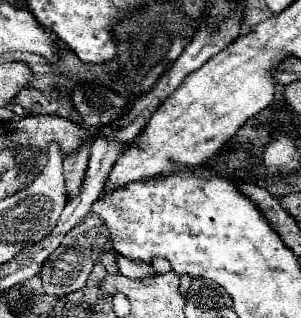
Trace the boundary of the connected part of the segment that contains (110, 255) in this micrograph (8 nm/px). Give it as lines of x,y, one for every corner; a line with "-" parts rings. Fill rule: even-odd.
110,249
110,251
106,251
106,253
102,255
102,265
104,265
106,271
112,273
112,275
120,275
120,269
116,267
116,255
120,255
120,253
114,251
114,249

